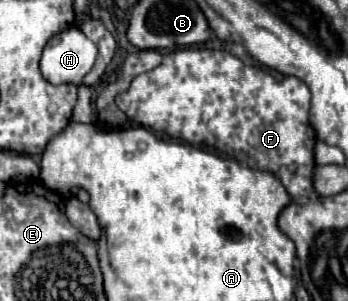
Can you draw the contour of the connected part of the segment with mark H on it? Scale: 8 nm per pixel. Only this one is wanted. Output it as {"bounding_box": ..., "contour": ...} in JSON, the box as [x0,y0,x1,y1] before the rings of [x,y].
{"bounding_box":[41,27,97,85],"contour":[[[77,27],[53,35],[41,55],[41,75],[51,85],[79,85],[91,71],[97,57],[97,47]]]}

